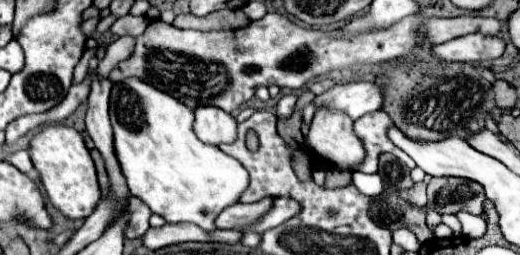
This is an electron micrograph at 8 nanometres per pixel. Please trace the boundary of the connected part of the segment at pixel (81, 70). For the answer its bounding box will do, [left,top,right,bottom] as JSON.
[73,48,97,84]

